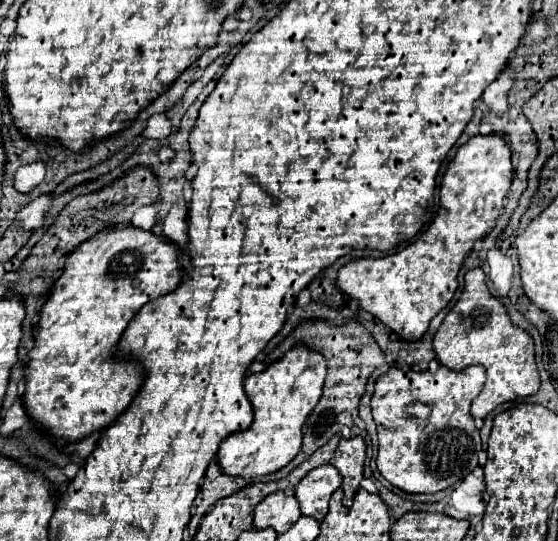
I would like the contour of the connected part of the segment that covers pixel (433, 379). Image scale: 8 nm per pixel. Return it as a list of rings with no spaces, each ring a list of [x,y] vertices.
[[[444,366],[438,368],[436,374],[432,372],[414,372],[414,370],[408,370],[408,372],[402,372],[400,368],[390,368],[384,376],[380,376],[376,380],[376,390],[374,390],[374,396],[372,396],[372,416],[374,416],[374,422],[378,426],[378,440],[380,440],[380,446],[378,446],[378,458],[376,458],[376,466],[380,470],[380,474],[396,488],[404,490],[404,492],[412,492],[412,494],[434,494],[434,492],[440,492],[440,490],[446,490],[450,486],[454,486],[458,480],[464,478],[464,474],[472,472],[476,466],[478,466],[478,452],[482,448],[482,442],[480,442],[480,432],[478,428],[474,426],[474,418],[470,414],[470,404],[472,400],[480,394],[482,386],[484,386],[484,380],[486,380],[486,370],[482,366],[468,366],[464,368],[462,372],[454,372],[454,370],[448,370]]]

